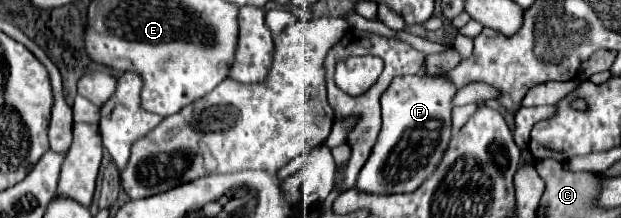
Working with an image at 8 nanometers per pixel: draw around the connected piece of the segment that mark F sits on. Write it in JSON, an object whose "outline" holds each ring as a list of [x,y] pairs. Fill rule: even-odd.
{"outline":[[[446,75],[394,77],[380,97],[384,125],[366,165],[362,167],[356,189],[360,193],[394,195],[416,191],[442,159],[452,131],[452,99],[458,87]]]}

